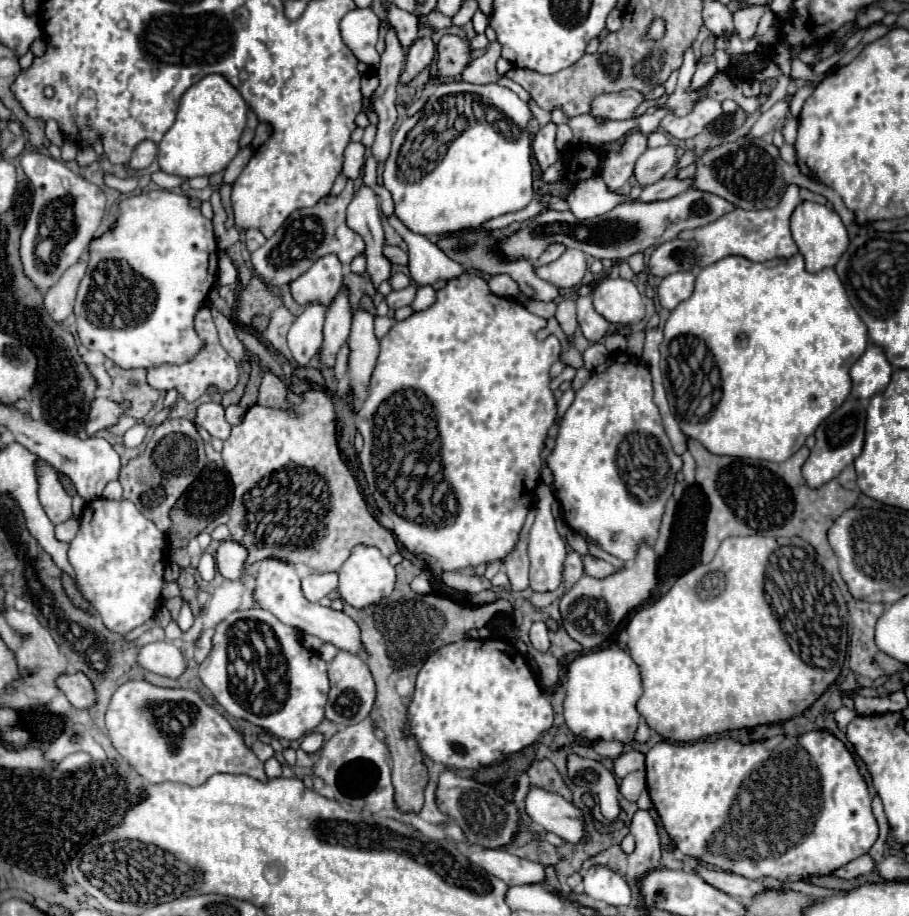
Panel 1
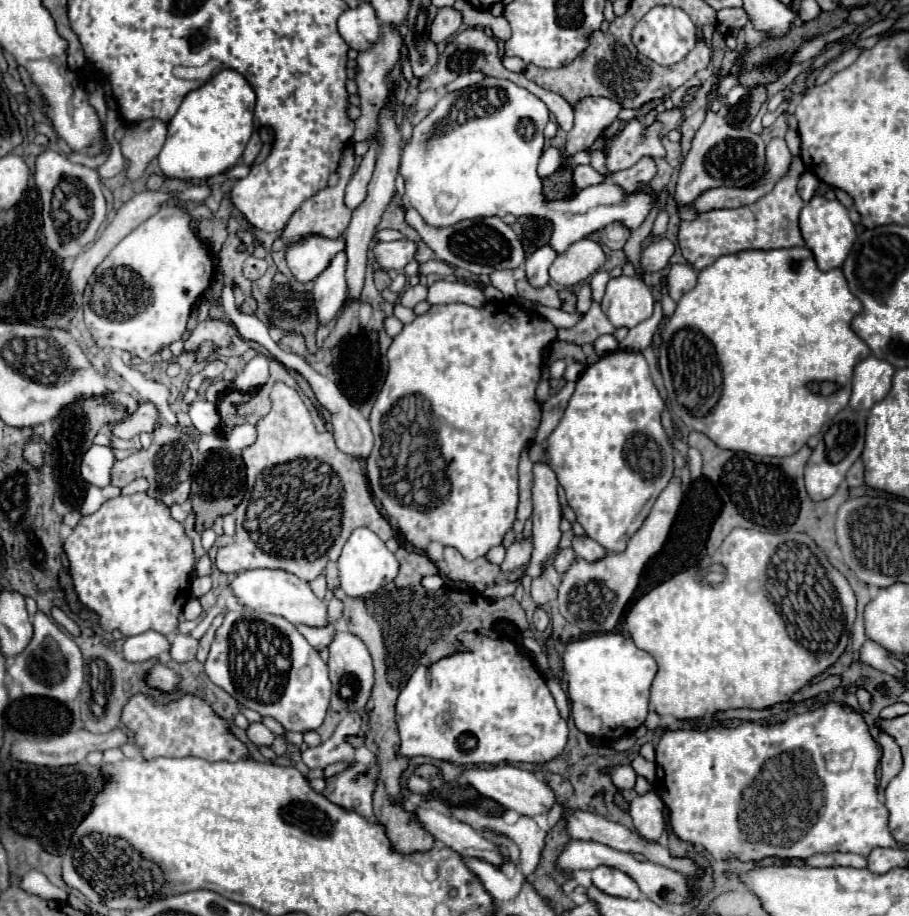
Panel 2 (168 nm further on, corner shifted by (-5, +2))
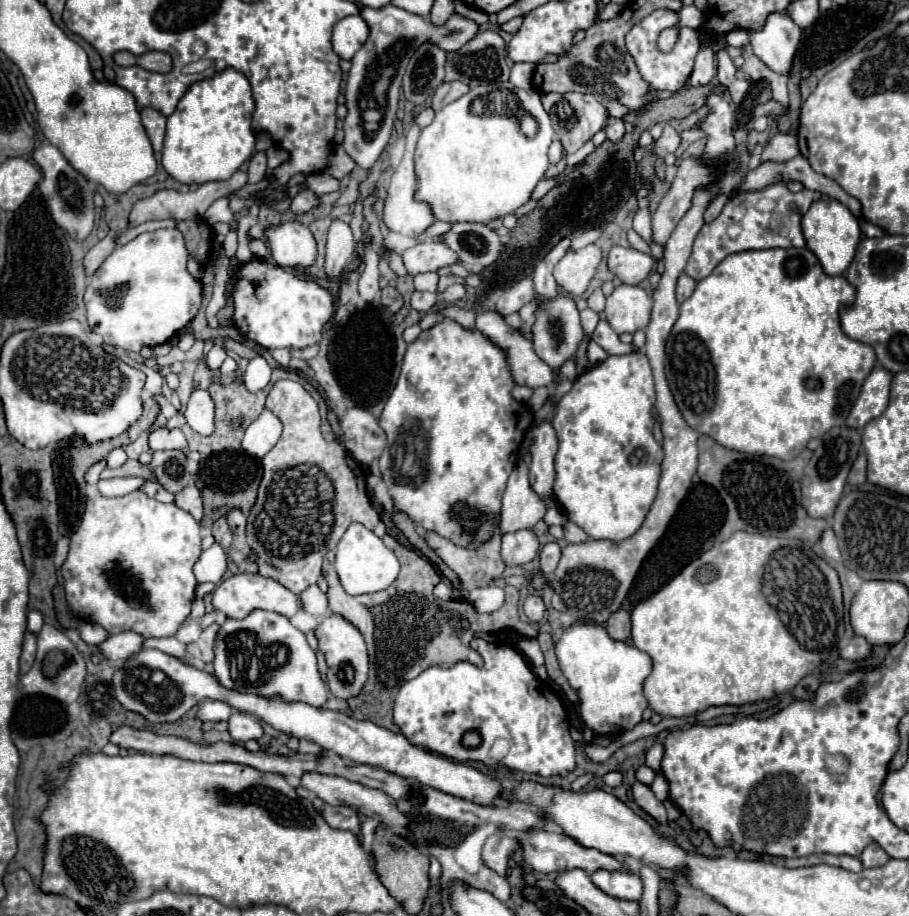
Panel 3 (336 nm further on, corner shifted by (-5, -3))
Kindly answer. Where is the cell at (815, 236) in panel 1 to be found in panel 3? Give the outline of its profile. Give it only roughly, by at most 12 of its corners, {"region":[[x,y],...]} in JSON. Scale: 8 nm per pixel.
{"region":[[817,200],[801,220],[825,274],[851,264],[861,230],[839,200]]}

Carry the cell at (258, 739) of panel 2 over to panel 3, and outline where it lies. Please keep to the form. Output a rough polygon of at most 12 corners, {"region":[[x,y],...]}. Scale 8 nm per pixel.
{"region":[[233,712],[229,734],[237,742],[263,738],[255,716]]}

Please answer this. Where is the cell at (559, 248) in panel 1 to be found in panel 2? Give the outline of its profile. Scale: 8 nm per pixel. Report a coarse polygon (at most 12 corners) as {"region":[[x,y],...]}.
{"region":[[545,245],[525,261],[531,287],[549,283],[549,265],[555,251]]}

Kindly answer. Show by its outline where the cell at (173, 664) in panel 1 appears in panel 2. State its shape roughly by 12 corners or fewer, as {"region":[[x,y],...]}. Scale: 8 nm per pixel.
{"region":[[161,633],[131,635],[123,643],[125,661],[149,661],[169,651]]}

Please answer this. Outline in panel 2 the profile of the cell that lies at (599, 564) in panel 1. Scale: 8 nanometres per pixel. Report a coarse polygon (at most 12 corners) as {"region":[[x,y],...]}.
{"region":[[587,535],[573,537],[577,557],[597,561],[607,551]]}

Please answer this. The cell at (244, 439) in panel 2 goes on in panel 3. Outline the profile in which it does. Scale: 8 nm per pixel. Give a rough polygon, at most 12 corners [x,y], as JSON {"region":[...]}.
{"region":[[267,410],[245,432],[241,448],[263,458],[281,422]]}

